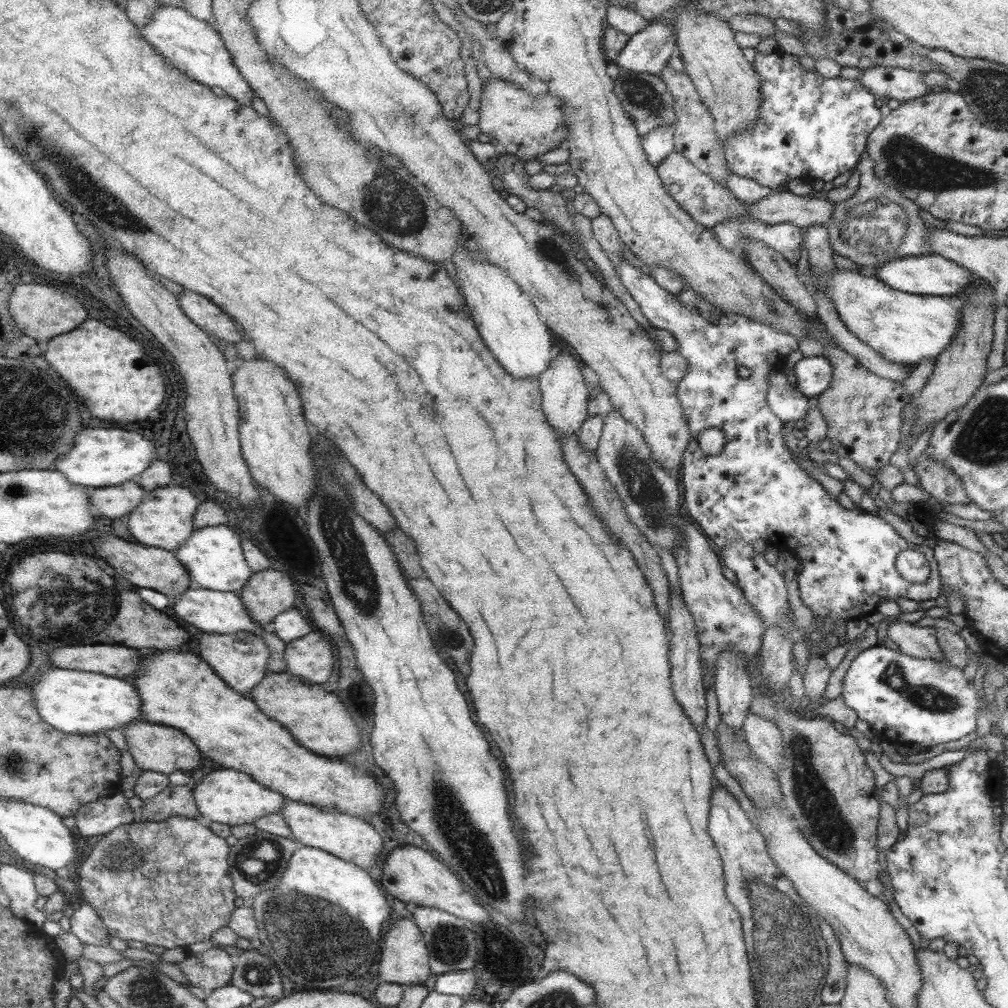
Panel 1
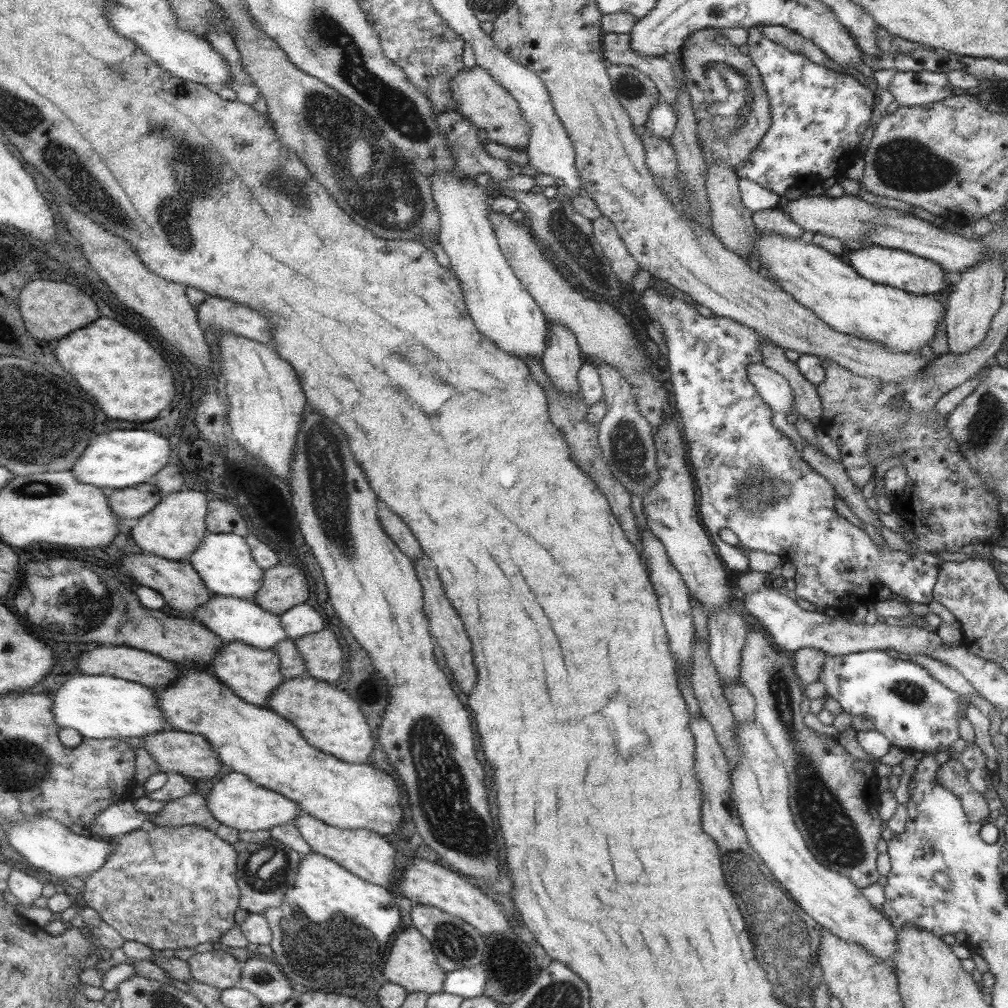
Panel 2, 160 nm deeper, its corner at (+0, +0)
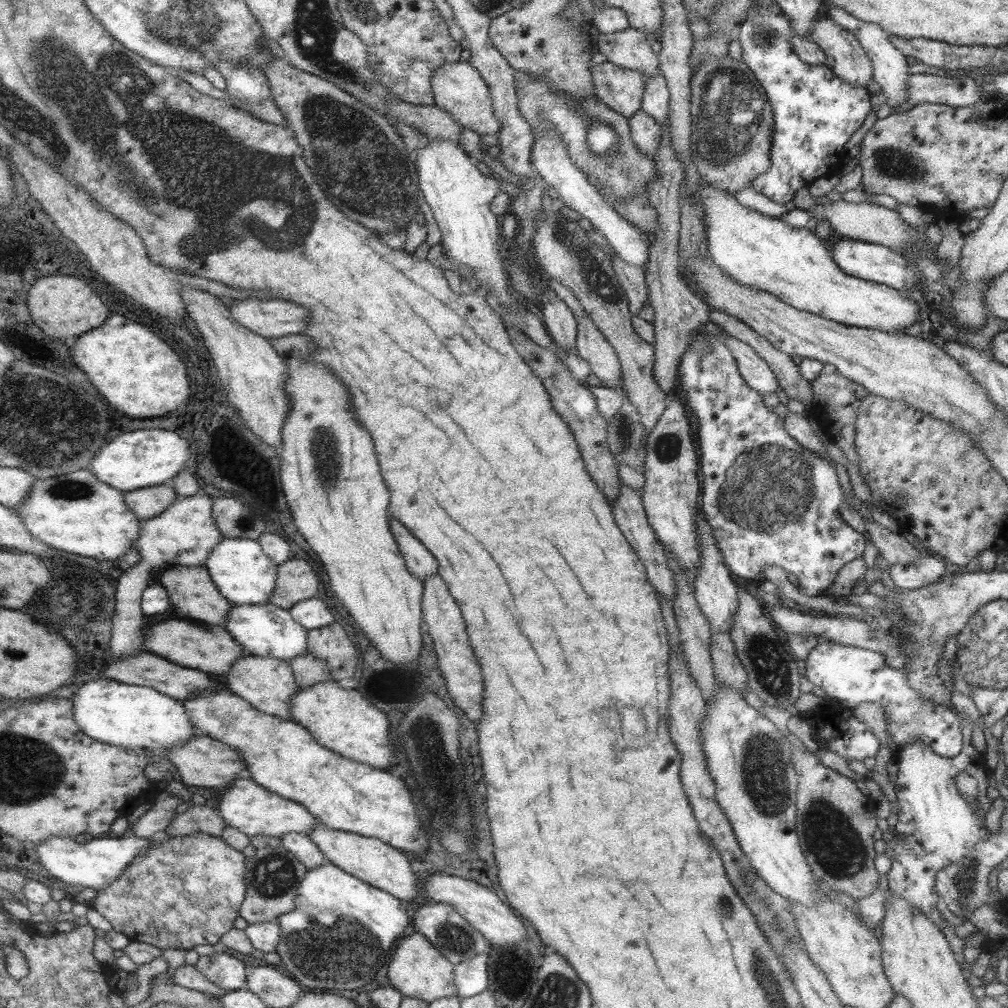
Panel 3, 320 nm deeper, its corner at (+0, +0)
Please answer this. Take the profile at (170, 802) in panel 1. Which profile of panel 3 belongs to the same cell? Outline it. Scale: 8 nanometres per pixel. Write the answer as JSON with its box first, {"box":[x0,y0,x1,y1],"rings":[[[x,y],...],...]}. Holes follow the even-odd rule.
{"box":[164,805,227,838],"rings":[[[190,805],[187,811],[177,815],[175,821],[169,824],[169,829],[164,833],[164,836],[173,838],[204,833],[222,838],[223,832],[227,828],[227,822],[218,810],[206,805]]]}

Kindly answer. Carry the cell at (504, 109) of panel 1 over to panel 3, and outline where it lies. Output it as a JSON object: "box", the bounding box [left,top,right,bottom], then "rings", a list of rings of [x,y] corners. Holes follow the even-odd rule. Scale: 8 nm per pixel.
{"box":[433,58,500,135],"rings":[[[466,58],[456,63],[445,63],[436,68],[433,73],[433,92],[436,105],[455,116],[462,126],[479,135],[496,134],[500,130],[500,123],[496,120],[491,93],[485,85],[485,78]]]}

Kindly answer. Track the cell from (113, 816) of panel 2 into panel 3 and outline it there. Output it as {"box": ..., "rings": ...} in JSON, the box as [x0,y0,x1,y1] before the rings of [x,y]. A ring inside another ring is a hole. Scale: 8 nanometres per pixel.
{"box":[129,792,184,839],"rings":[[[160,792],[152,803],[152,809],[143,814],[129,830],[132,836],[143,839],[157,839],[164,836],[169,824],[175,821],[177,806],[181,806],[184,802],[183,798]]]}

